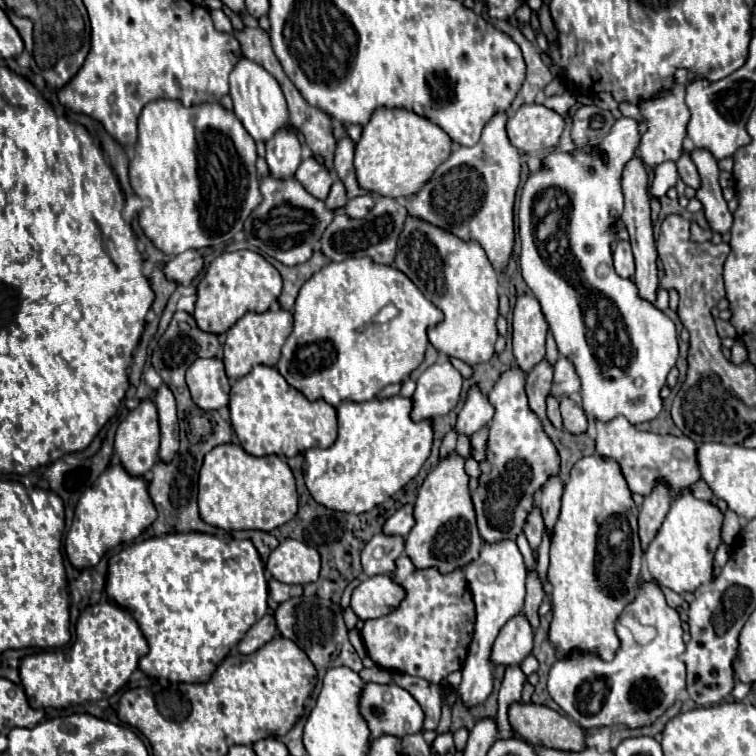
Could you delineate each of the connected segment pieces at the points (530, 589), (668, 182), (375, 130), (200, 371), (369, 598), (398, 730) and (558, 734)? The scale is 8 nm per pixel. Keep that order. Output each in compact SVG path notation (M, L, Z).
M529 573L527 575L527 597L525 597L525 609L523 609L523 615L527 617L527 621L531 623L533 629L539 627L539 615L537 615L537 609L543 601L545 593L543 593L543 587L537 579L537 573Z
M663 161L659 165L655 165L655 179L651 183L651 195L653 197L659 197L659 195L665 195L669 187L675 185L677 181L677 167L673 161Z
M379 107L371 121L363 127L361 141L355 145L355 173L359 187L387 197L411 197L435 169L451 153L451 137L435 123L419 117L407 109L385 109Z
M197 359L187 369L187 387L191 399L203 411L221 409L229 403L229 379L219 359Z
M375 575L361 581L361 585L351 595L351 607L359 619L377 619L393 609L405 599L405 589L393 581L391 575Z
M365 683L365 689L361 691L361 701L359 701L361 717L365 717L365 723L369 725L369 741L383 737L383 735L409 735L409 733L419 733L423 729L423 709L415 701L415 697L399 687L397 683L389 685L379 685L379 683Z
M511 703L509 705L509 723L515 735L525 739L535 747L551 747L561 751L581 751L585 747L585 731L567 715L561 715L545 705L537 703Z

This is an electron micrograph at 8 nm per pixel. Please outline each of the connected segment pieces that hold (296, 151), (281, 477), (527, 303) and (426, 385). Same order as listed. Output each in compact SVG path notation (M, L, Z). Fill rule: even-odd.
M279 129L269 141L265 141L267 145L267 165L273 177L293 177L297 167L301 165L301 143L299 139L285 131Z
M227 443L211 449L205 455L203 467L199 471L197 503L199 517L213 527L225 531L273 531L275 527L291 521L297 513L295 479L289 465L281 457L253 457L239 445Z
M521 295L513 309L513 355L517 367L529 373L545 357L545 335L549 325L533 295Z
M451 361L433 363L419 379L417 389L411 397L413 421L433 421L441 415L447 415L461 397L463 377L451 365Z

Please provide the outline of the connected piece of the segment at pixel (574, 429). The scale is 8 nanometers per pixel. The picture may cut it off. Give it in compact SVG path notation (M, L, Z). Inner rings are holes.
M563 397L561 399L561 417L563 417L563 427L569 431L569 433L585 433L589 423L587 423L587 417L581 409L581 405L577 405L573 399L569 397Z

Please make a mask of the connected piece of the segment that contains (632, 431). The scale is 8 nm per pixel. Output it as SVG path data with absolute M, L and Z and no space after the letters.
M615 417L609 423L595 421L597 433L597 451L601 457L611 457L621 465L621 471L627 479L627 485L633 493L649 495L657 481L665 483L671 489L671 497L677 499L681 493L691 493L691 485L695 485L701 475L695 461L697 443L689 437L673 437L673 435L657 435L649 431L639 431L625 417Z

